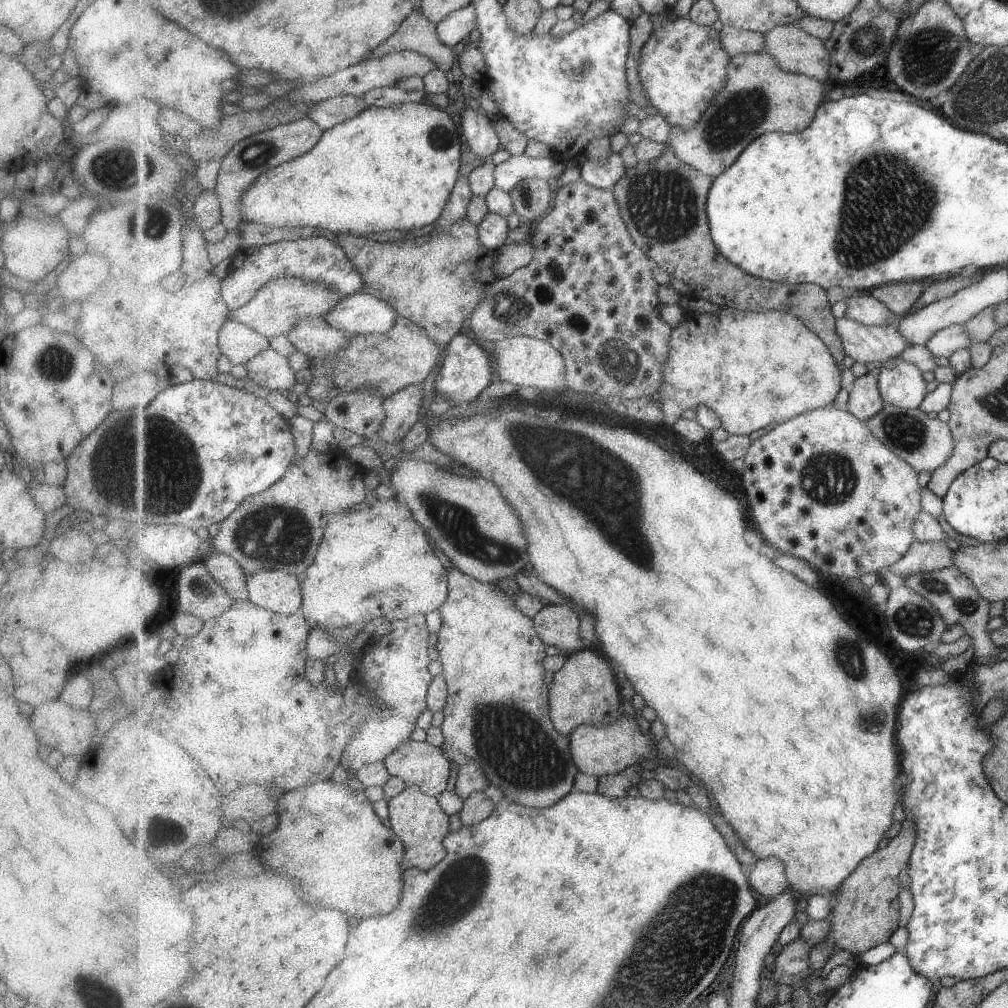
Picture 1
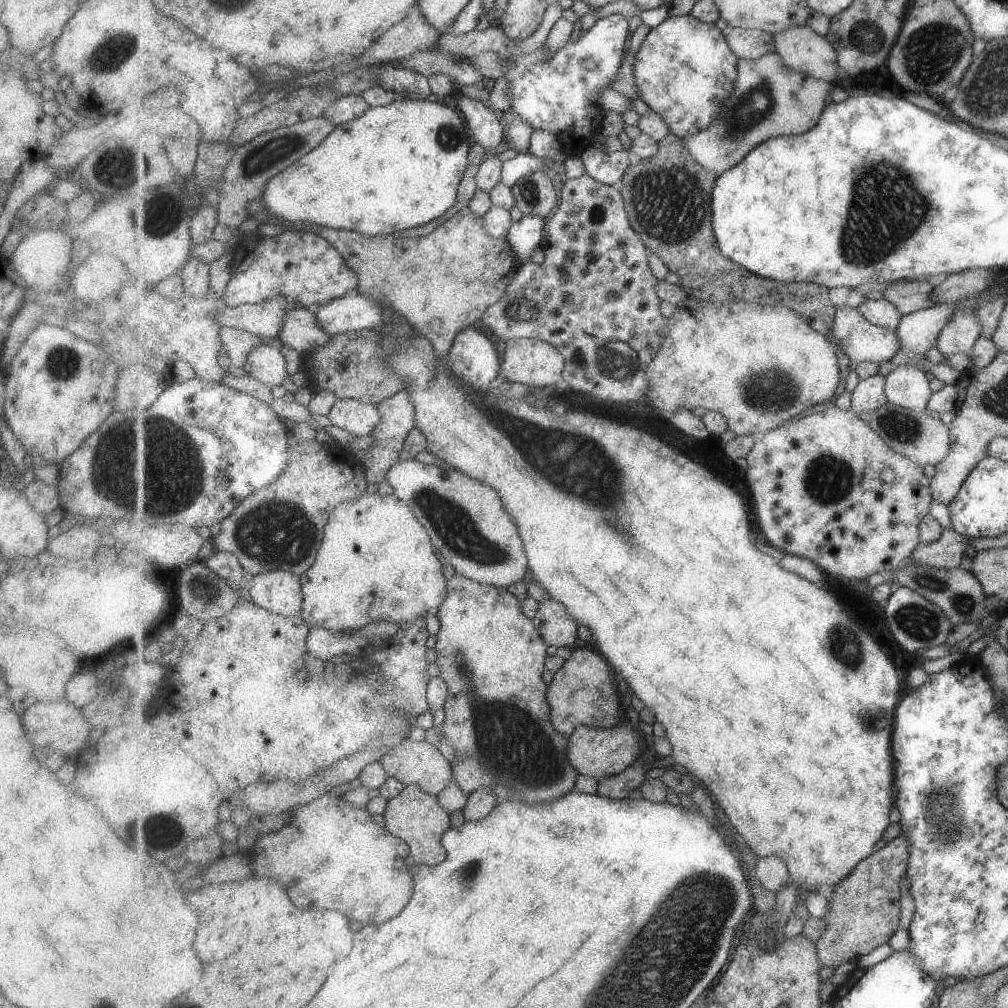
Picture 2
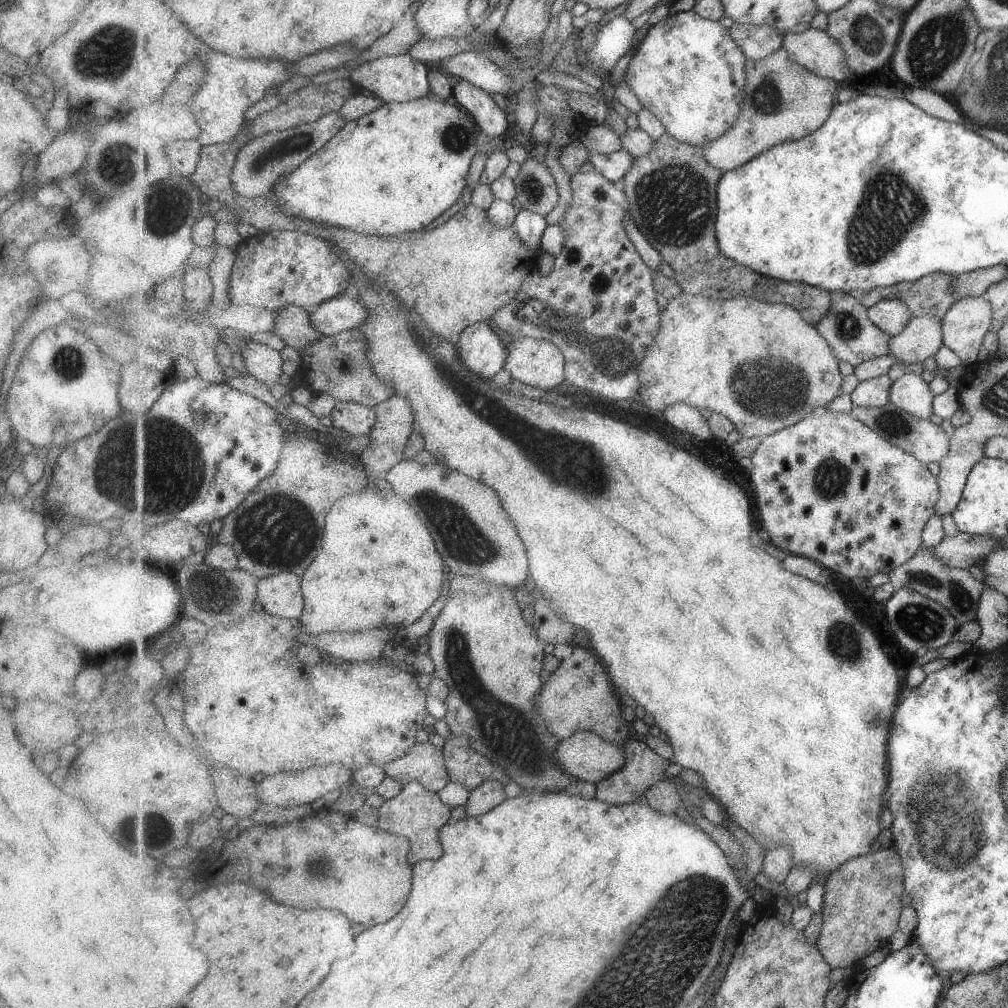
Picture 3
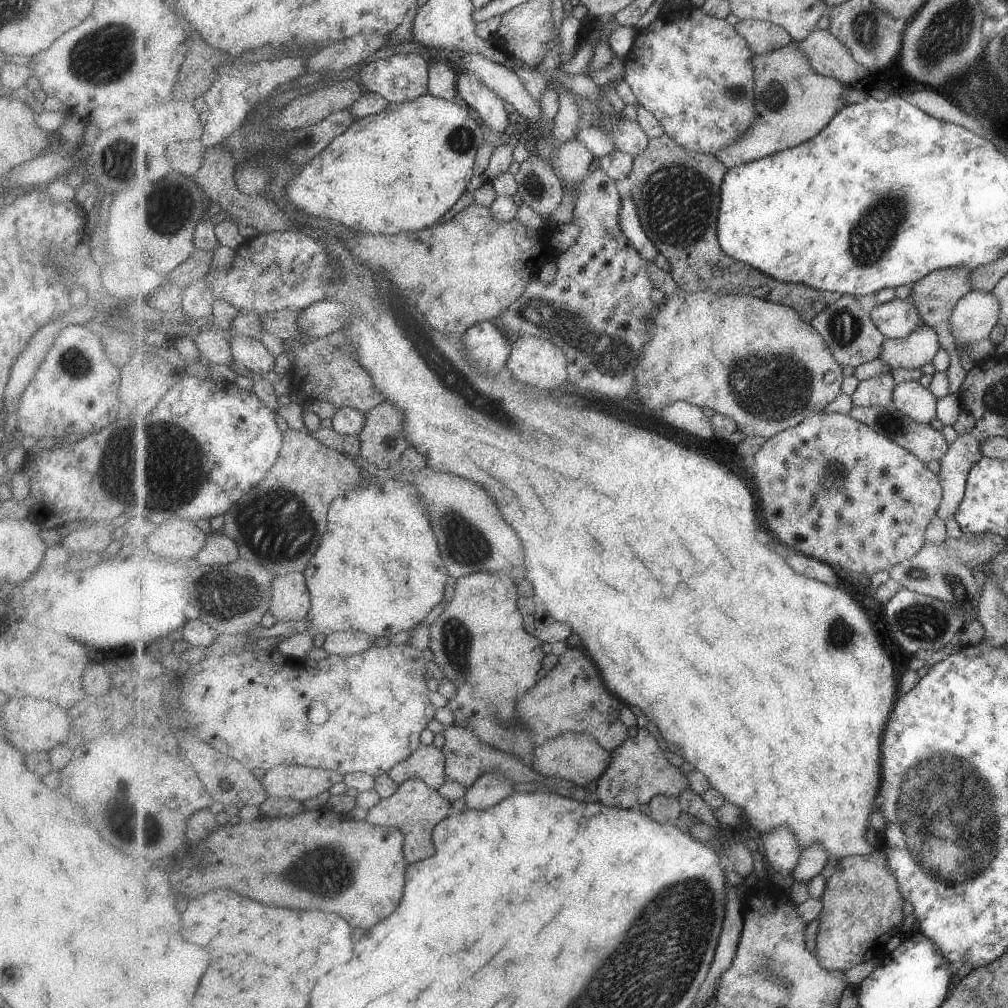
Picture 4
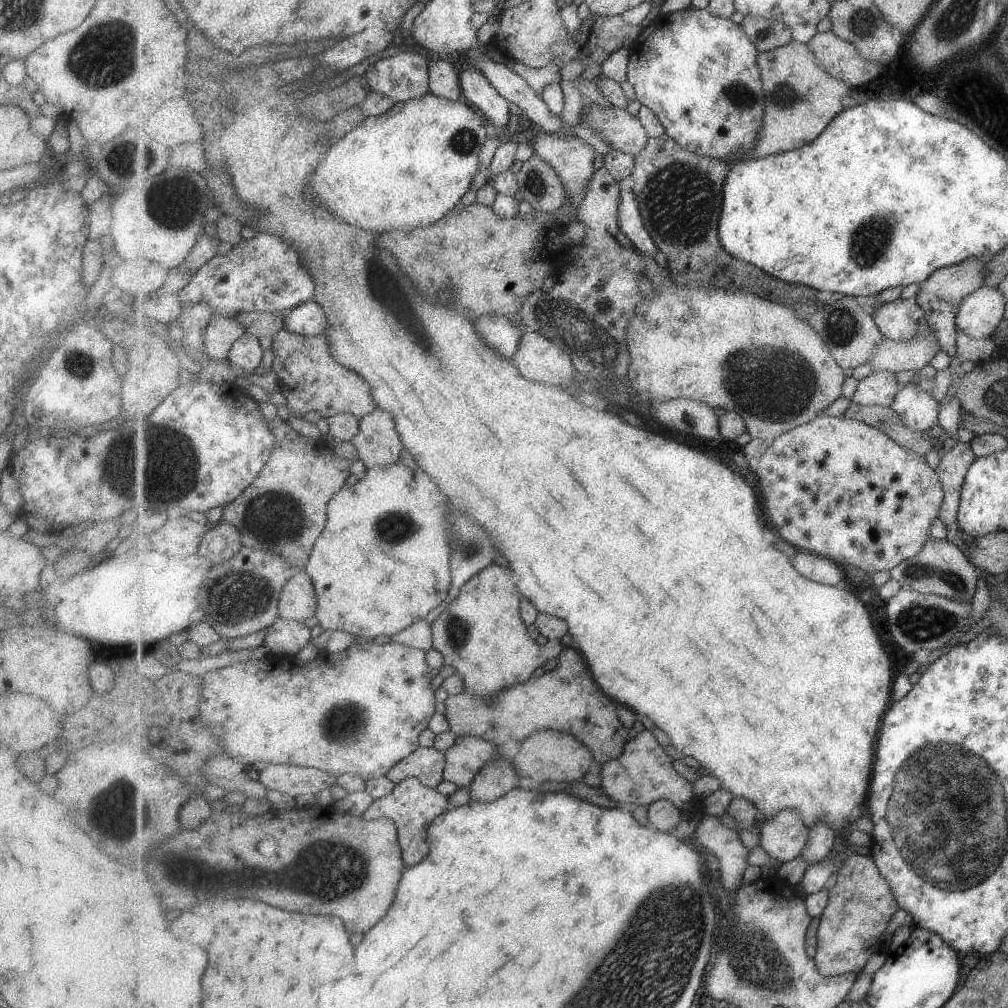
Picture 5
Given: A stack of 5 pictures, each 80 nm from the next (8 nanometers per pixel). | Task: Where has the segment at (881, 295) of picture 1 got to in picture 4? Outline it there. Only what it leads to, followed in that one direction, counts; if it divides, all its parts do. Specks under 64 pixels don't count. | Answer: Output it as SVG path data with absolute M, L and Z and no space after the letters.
M949 267L930 272L925 278L922 278L913 286L909 297L919 309L925 324L939 332L941 346L945 348L945 352L947 352L951 358L960 358L960 354L956 351L954 338L950 334L948 318L957 300L972 290L971 272L972 270L969 270L967 267Z

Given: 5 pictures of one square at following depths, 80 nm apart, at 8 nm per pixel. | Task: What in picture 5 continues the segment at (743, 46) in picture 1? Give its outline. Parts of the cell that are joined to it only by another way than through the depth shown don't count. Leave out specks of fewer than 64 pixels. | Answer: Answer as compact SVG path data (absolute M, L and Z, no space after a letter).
M746 16L740 25L751 38L751 42L757 46L759 52L771 51L793 41L793 30L787 24L777 22L777 20Z

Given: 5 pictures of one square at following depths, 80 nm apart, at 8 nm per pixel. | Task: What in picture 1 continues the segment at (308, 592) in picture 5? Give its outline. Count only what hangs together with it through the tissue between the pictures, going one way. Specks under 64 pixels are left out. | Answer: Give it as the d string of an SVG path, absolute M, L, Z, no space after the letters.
M264 568L262 571L257 571L248 578L249 600L257 606L282 615L300 614L300 608L303 606L303 590L301 590L301 580L297 576L291 576L281 569Z

